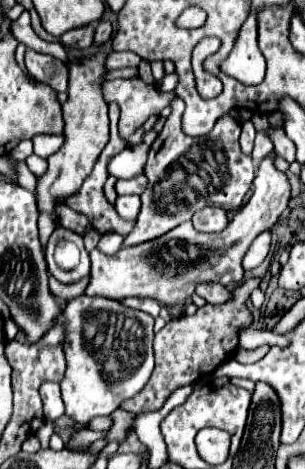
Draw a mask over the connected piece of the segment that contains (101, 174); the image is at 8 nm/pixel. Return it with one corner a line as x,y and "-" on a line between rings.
111,102
111,104
109,104
109,120
111,120
111,140
109,140
109,144
105,146
105,150
101,152
99,160
95,162
93,172
91,172
91,174
85,178
85,182
81,184
81,188
79,188
75,194
71,194
71,196
67,196
67,198
65,198
65,204
67,204
69,208
73,208
75,212
85,214
85,216
89,218
91,226
93,226
93,228
95,228
99,234
117,232
117,234
121,234
121,236
127,236
127,234
133,230
133,226
135,226
135,220
127,222
127,220
119,218
117,210
115,210
115,208
113,208
113,206
107,202
107,198
105,198
105,194
103,194
105,180
109,178
109,170
107,170
109,160
111,160
115,154
119,154
121,150
125,150
125,148
127,148
127,140
123,140
123,138
119,136
119,132
117,132
117,120
119,120
119,106
117,106
117,102

